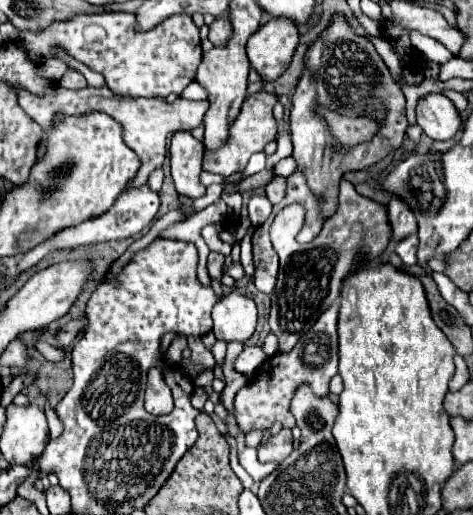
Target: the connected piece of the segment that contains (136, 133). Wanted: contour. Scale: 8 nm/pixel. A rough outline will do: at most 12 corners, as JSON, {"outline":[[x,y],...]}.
{"outline":[[18,88],[28,116],[48,128],[58,112],[108,112],[142,166],[162,168],[168,134],[198,128],[208,100],[124,98],[102,88]]}

